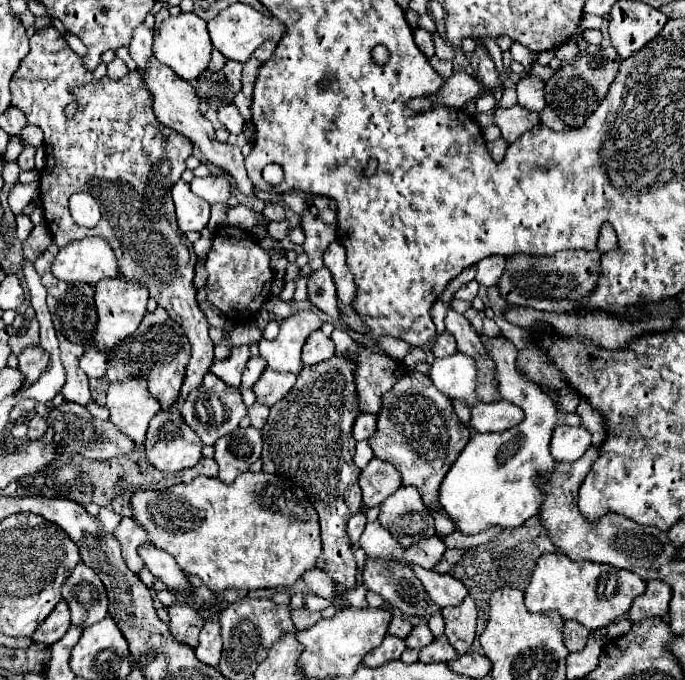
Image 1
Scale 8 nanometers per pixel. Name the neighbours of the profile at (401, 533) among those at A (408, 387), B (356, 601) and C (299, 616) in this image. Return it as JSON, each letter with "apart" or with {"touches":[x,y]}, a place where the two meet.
{"A":{"touches":[418,493]},"B":"apart","C":"apart"}

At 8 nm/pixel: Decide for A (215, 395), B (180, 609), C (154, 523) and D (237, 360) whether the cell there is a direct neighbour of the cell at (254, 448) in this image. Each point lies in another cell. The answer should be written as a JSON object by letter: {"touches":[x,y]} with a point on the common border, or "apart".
{"A":{"touches":[225,435]},"B":"apart","C":{"touches":[233,481]},"D":"apart"}

